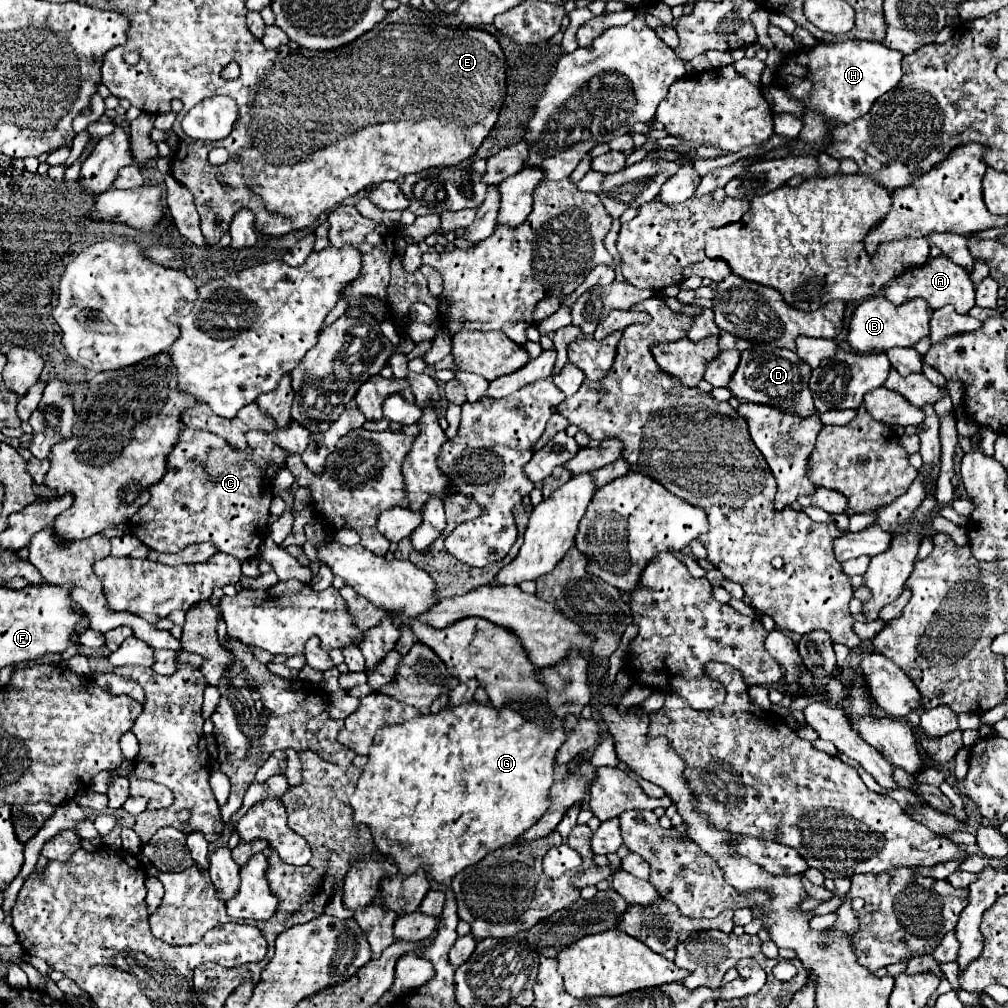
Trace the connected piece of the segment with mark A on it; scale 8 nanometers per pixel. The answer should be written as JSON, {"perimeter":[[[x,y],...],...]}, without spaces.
{"perimeter":[[[938,255],[938,257],[928,259],[928,263],[924,263],[920,267],[912,267],[912,269],[906,269],[900,275],[896,275],[884,287],[884,297],[888,301],[892,301],[894,305],[900,305],[900,303],[914,299],[914,297],[922,297],[922,299],[926,299],[930,309],[940,309],[950,303],[956,307],[958,313],[964,315],[974,307],[974,285],[970,281],[970,273],[964,267],[952,263],[944,255]]]}

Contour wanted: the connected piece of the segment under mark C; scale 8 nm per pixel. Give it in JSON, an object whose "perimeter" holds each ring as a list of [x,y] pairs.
{"perimeter":[[[184,429],[176,449],[168,455],[168,471],[164,479],[150,487],[150,501],[136,511],[128,521],[128,529],[150,549],[164,553],[178,553],[186,545],[210,541],[218,551],[230,553],[240,561],[256,557],[264,535],[268,535],[270,501],[272,501],[272,481],[276,473],[284,467],[284,449],[276,447],[262,431],[246,433],[248,447],[244,451],[232,449],[222,437],[214,433],[204,433],[198,429]]]}

